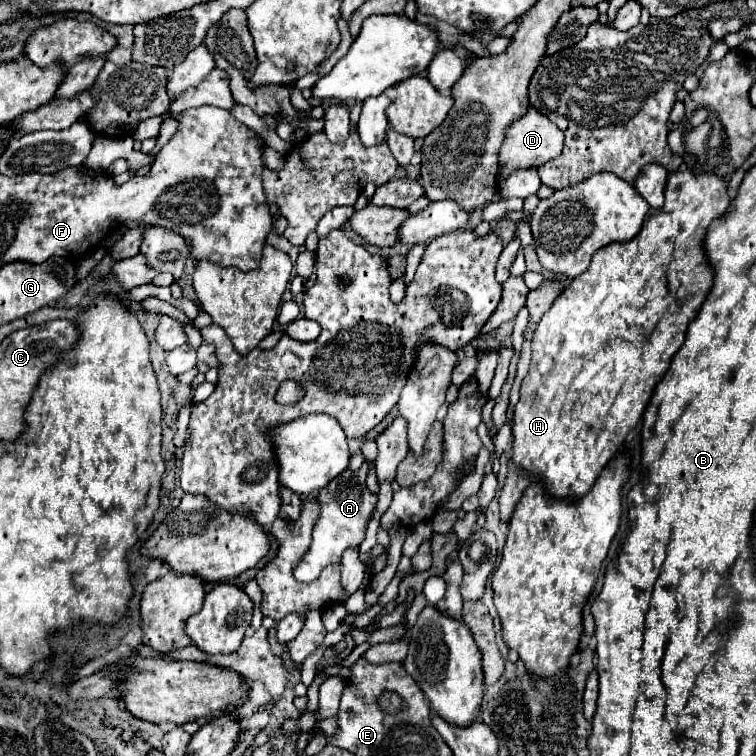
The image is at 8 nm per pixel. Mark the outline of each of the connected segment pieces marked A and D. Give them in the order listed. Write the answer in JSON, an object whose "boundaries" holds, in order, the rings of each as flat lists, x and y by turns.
{"boundaries":[[[362,464,358,472,346,470,342,476,334,478,326,488,320,490,318,498,322,502,322,512,320,512,320,518,314,526,310,548,308,548,306,556,302,556,302,560,294,568,294,578,296,580,300,580,300,582,316,580,318,574,328,564,340,562,346,548,358,548,362,544,370,514,376,506,376,494,372,494,366,486,368,470,370,470,368,464]],[[528,108,526,116,516,120,514,124,510,124,510,128,506,132,506,140,504,140,504,144,500,148,500,156,498,156,498,178,506,180,514,170,538,168,538,166,546,164,548,160,554,160,562,152,562,144,564,144,562,130,558,130,540,112,534,112,534,108]]]}

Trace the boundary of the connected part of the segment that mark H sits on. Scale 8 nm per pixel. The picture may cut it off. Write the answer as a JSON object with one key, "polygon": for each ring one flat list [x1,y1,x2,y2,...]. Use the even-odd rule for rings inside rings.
{"polygon":[[676,170,668,174,666,180,666,188,664,188,664,206,658,210,648,210,642,230,638,232,638,236,634,236,630,242,614,242,608,244,606,248,598,250,592,256,590,268,580,274,578,278,570,280,566,290,554,300,554,304,550,306,550,310,544,312,542,320,538,322,534,336,532,336,532,362,530,362,530,370,522,382,520,388,520,400,514,408,514,426,512,426,512,456,514,462,518,462,524,470,530,472,530,476,536,480,542,480,546,492,550,496,556,498,580,498,584,496,592,484,596,482,598,474,602,472,602,468,616,456,618,448,622,446,622,440,626,440,626,434,630,432,630,428,634,428,646,408,646,404,650,402,650,396,658,384,658,380,662,380,662,376,666,374,674,354,680,350,680,346,684,344,686,338,686,328,688,324,696,318,702,302,706,300,710,288,712,288,712,268,708,264,708,258,704,254,704,236,706,230,710,226,710,222,718,216,722,216,726,212,726,208,730,206,730,198,728,198,728,190,726,190,726,182,720,176,710,176,710,174,694,174,690,170]]}

